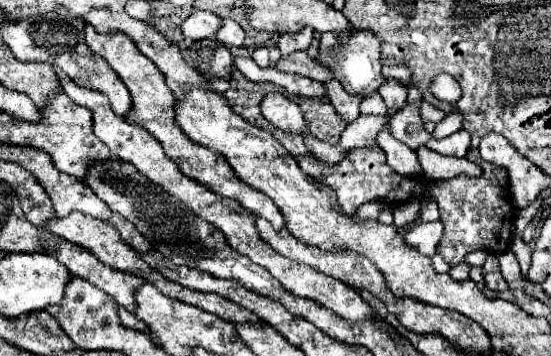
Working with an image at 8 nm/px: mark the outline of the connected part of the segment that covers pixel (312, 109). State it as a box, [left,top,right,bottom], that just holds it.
[295,96,343,144]

